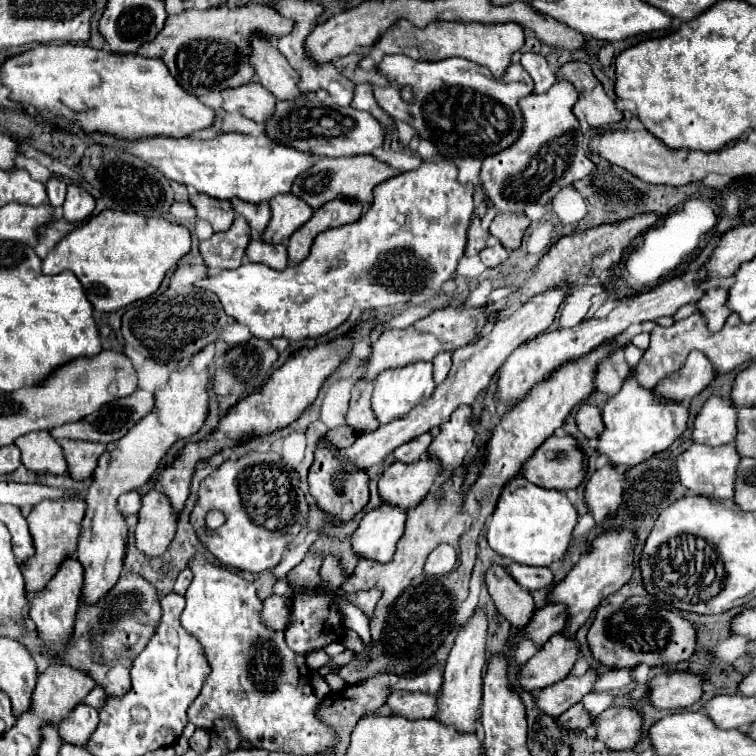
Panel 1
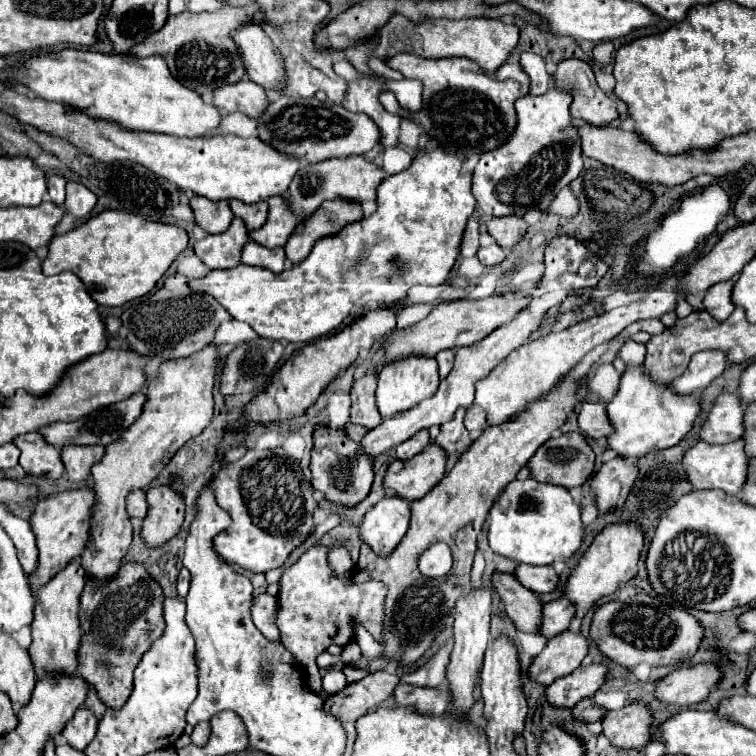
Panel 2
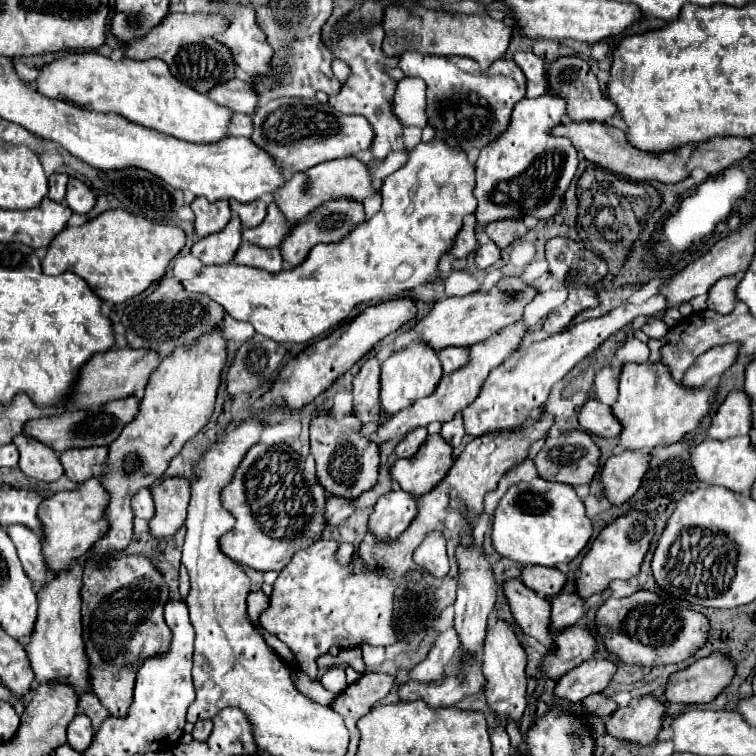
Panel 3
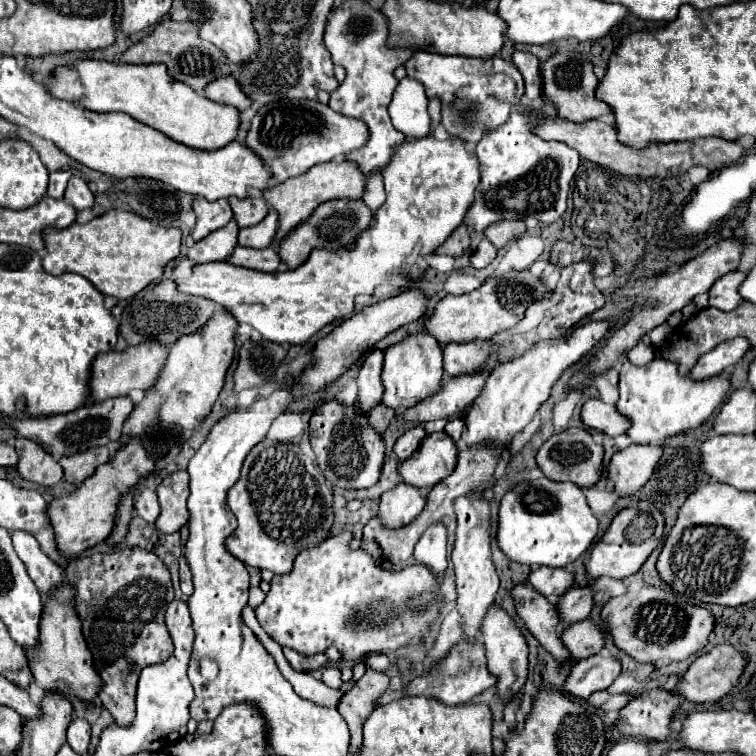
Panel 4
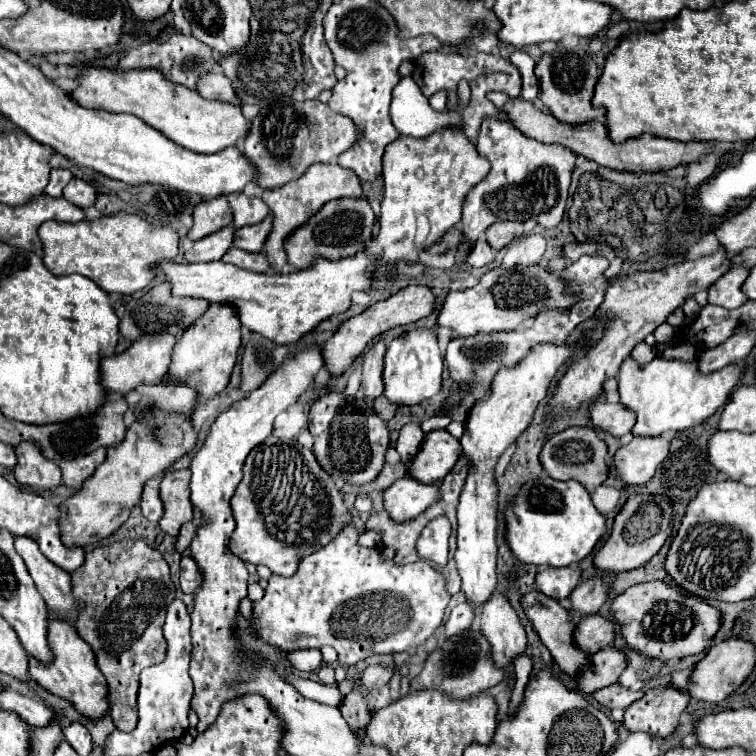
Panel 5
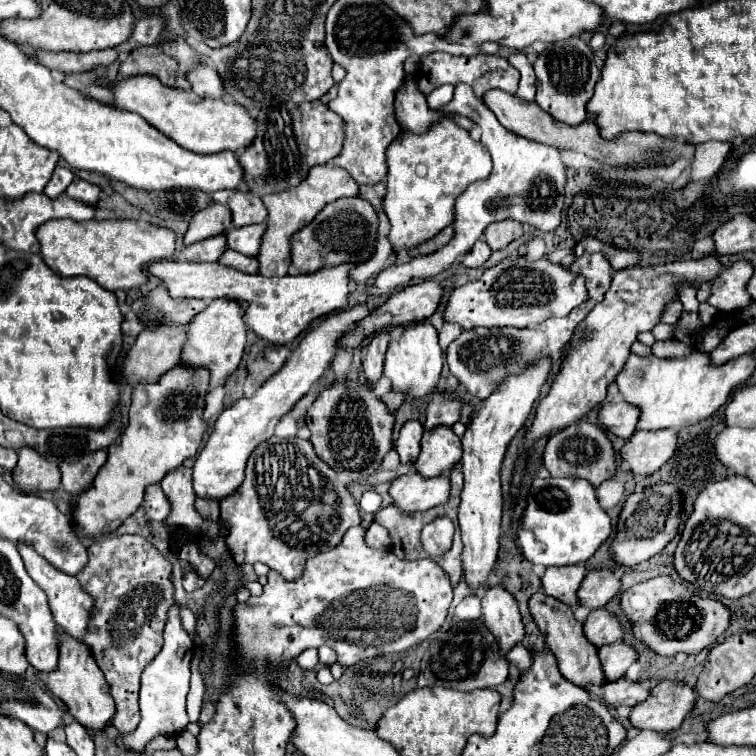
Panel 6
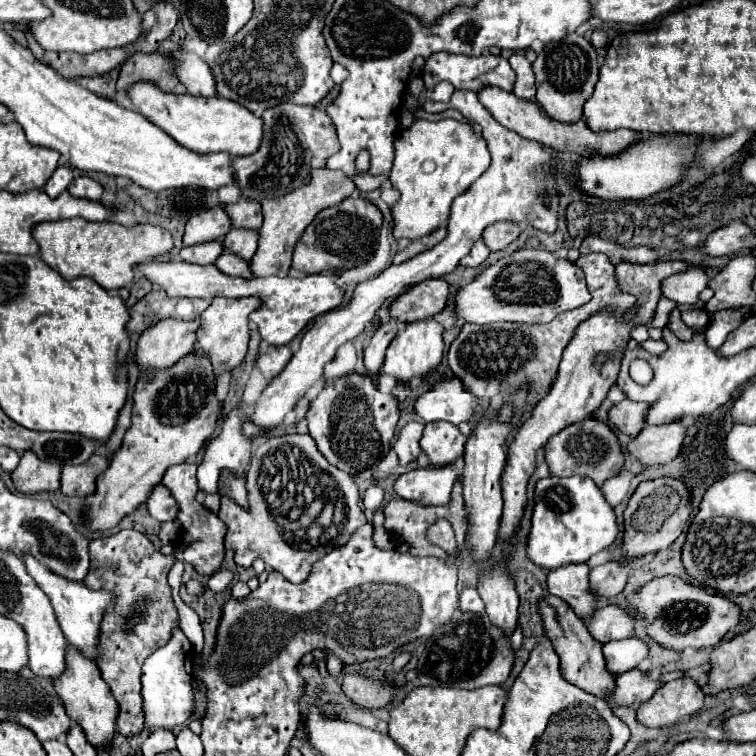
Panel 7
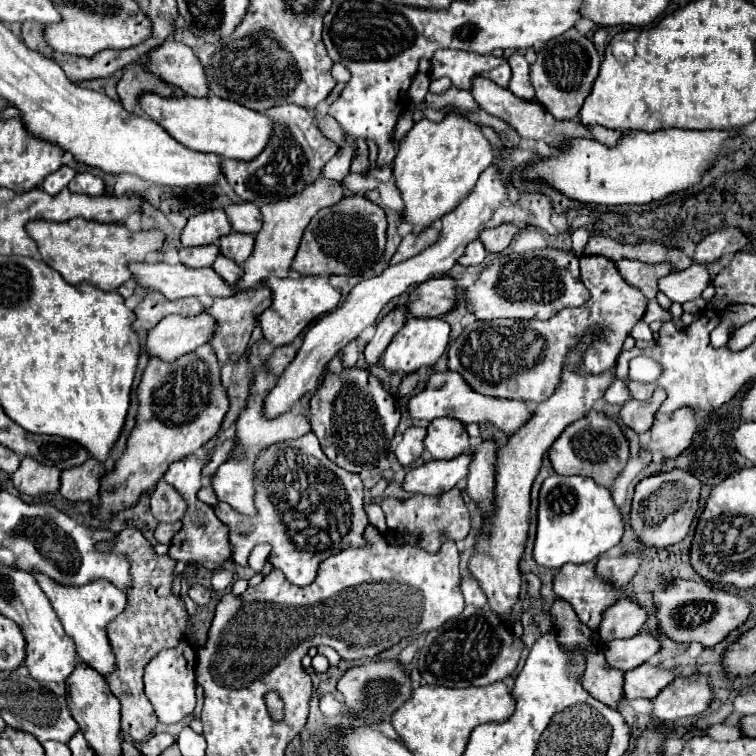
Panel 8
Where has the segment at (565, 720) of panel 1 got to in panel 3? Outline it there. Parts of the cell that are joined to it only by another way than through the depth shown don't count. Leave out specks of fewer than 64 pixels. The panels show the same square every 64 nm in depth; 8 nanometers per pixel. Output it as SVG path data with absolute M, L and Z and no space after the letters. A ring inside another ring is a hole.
M602 692L588 696L588 698L586 698L582 704L586 706L586 710L588 710L588 712L598 714L598 716L610 716L610 714L612 714L612 712L618 708L618 704L616 704L612 698L604 696Z

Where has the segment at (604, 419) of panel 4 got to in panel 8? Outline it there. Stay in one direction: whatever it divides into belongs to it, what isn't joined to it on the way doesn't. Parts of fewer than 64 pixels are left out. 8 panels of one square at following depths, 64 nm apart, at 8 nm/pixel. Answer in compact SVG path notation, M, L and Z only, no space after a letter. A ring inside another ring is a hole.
M656 388L652 400L630 400L628 404L624 404L622 412L620 412L620 420L624 426L634 428L638 434L644 434L650 430L654 416L660 408L660 404L664 402L666 392L662 388Z

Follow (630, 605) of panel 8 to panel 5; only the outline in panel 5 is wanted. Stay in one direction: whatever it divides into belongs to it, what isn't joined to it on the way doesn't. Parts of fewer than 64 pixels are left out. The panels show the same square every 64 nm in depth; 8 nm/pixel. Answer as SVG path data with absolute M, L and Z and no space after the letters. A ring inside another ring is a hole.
M588 614L576 628L576 644L588 654L610 646L616 638L616 624L600 614Z

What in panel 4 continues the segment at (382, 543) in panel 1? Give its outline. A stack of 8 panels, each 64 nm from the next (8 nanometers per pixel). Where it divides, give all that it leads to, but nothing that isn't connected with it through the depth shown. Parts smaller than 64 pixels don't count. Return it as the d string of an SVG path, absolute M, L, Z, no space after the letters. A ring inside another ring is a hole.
M396 484L380 496L378 516L386 528L400 528L410 524L426 506L426 492L410 484Z

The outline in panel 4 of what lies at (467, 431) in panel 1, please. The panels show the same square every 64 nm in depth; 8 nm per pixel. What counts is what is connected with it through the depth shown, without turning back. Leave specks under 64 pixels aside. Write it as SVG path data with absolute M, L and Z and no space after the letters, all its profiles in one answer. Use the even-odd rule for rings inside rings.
M452 418L452 420L446 424L446 434L452 436L454 442L458 442L458 440L460 440L460 434L462 434L462 428L464 428L462 420L460 420L460 418Z

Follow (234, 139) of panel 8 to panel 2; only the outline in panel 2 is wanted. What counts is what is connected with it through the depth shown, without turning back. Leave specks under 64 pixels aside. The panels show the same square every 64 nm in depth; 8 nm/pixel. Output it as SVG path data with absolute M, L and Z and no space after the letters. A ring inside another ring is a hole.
M68 48L60 54L44 54L24 62L32 74L14 74L12 80L24 84L34 96L56 100L86 112L92 118L114 120L128 130L148 130L170 136L202 138L220 126L222 114L206 104L202 96L172 78L160 56L136 58L128 54L100 54L94 50Z

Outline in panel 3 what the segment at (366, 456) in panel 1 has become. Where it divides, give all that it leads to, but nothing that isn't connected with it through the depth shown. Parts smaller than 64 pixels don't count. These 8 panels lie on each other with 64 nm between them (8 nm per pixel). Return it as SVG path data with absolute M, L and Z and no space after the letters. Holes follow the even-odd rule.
M516 322L516 324L510 324L510 328L504 328L504 330L496 332L496 336L490 336L486 342L470 346L470 364L460 368L460 370L456 370L456 372L452 372L452 374L448 374L448 376L444 376L440 380L440 384L438 384L434 394L430 394L426 398L420 398L410 408L404 408L404 410L392 414L390 420L386 424L382 424L380 430L376 432L378 434L378 442L404 436L404 434L412 432L412 428L428 426L430 422L436 422L436 420L438 422L452 420L456 412L462 412L466 406L470 406L476 400L476 396L478 396L488 372L494 370L500 362L504 362L520 346L524 334L526 334L526 330L524 330L522 322Z

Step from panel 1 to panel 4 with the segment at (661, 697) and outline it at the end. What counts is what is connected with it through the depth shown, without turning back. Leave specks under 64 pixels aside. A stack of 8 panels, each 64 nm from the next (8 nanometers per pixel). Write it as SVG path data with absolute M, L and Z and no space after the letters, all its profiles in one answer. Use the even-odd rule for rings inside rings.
M730 644L714 646L710 652L702 654L700 658L696 658L690 664L688 672L680 678L680 686L674 690L674 694L682 694L686 700L696 702L696 704L718 702L720 698L724 698L738 684L746 662L748 662L748 658L742 652L738 652L734 646L730 646Z

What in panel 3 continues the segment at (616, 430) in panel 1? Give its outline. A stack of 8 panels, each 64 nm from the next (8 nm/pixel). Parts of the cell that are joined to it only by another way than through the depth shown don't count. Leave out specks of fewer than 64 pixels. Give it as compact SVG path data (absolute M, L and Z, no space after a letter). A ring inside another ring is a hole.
M624 364L620 374L620 396L616 404L612 404L612 412L622 424L622 434L618 436L620 444L624 448L636 448L640 452L650 452L652 448L660 444L672 444L678 442L686 432L698 428L704 416L710 414L712 404L716 400L716 388L686 388L680 382L674 382L670 376L670 370L666 364Z

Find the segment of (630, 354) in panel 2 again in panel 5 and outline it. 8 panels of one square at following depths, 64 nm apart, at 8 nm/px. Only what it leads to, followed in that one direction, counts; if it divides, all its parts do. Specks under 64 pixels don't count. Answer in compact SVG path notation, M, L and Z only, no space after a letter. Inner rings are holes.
M646 342L636 344L634 350L632 350L632 358L634 358L638 364L646 364L646 362L650 362L654 356L656 356L654 348L650 348Z

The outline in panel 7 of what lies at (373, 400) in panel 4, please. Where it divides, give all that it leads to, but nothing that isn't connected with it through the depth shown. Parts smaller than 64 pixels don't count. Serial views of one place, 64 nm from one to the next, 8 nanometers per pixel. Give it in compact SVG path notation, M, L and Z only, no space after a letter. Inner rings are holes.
M390 318L388 322L382 322L378 326L370 344L364 348L364 364L370 370L370 374L378 374L378 370L384 362L384 352L386 352L388 344L392 342L392 338L396 336L396 332L398 332L398 320Z

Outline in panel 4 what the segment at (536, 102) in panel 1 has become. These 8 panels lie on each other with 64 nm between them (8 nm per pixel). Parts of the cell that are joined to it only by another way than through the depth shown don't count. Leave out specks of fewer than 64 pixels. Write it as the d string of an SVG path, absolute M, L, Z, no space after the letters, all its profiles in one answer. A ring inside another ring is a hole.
M542 110L528 114L512 112L506 124L484 134L476 146L476 156L482 164L482 180L476 188L472 206L466 212L470 228L484 232L498 220L524 220L534 216L544 224L556 222L566 210L570 182L578 170L580 156L562 142L546 142L534 130L536 116L546 116Z

